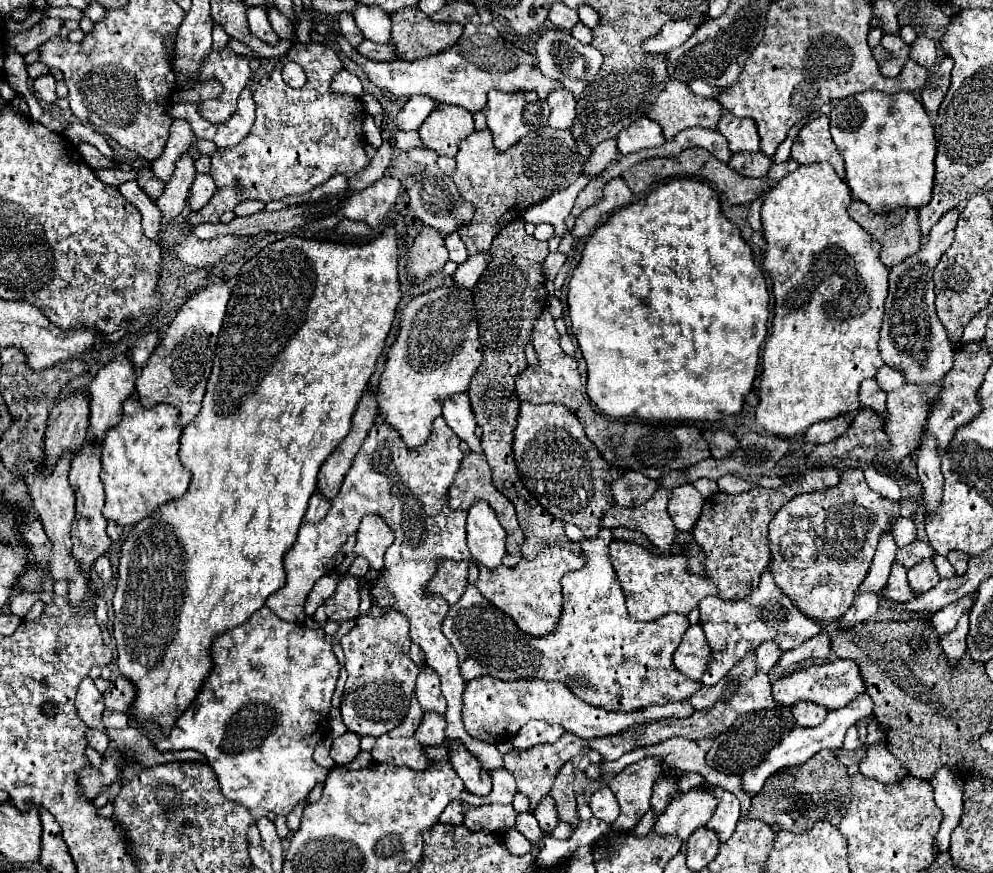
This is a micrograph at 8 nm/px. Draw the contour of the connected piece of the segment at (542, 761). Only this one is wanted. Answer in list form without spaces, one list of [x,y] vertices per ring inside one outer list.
[[[565,733],[557,745],[535,745],[527,751],[517,751],[517,749],[511,749],[509,753],[505,753],[505,769],[515,777],[517,781],[517,789],[519,793],[527,795],[531,799],[531,807],[535,809],[537,803],[551,791],[551,785],[553,785],[553,779],[557,775],[557,771],[567,763],[571,761],[573,757],[581,755],[583,749],[587,747],[587,741],[571,735],[571,733]]]

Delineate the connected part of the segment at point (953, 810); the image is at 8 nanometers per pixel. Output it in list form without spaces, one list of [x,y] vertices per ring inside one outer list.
[[[941,767],[929,783],[935,789],[935,803],[943,811],[941,828],[935,837],[935,849],[941,853],[949,849],[951,833],[959,824],[963,813],[963,779],[957,771]]]

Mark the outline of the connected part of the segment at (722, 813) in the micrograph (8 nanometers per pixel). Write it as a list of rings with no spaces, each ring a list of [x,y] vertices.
[[[705,783],[705,785],[701,785],[701,789],[705,789],[707,793],[711,793],[717,799],[717,809],[709,823],[706,824],[706,828],[715,831],[723,844],[733,834],[735,823],[739,819],[739,799],[735,795],[731,795],[729,791],[723,791],[721,787],[715,787],[715,785]]]

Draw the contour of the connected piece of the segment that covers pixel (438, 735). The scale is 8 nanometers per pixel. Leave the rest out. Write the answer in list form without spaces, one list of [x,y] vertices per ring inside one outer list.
[[[427,711],[423,715],[423,723],[415,731],[415,739],[423,745],[441,745],[445,741],[445,717],[435,715],[433,711]]]

